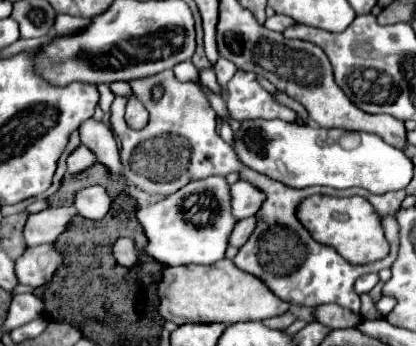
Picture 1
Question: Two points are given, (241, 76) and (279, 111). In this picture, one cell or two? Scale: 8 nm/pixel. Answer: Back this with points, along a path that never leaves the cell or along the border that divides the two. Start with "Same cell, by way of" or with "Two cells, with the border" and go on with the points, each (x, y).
Same cell, by way of (252, 87)

